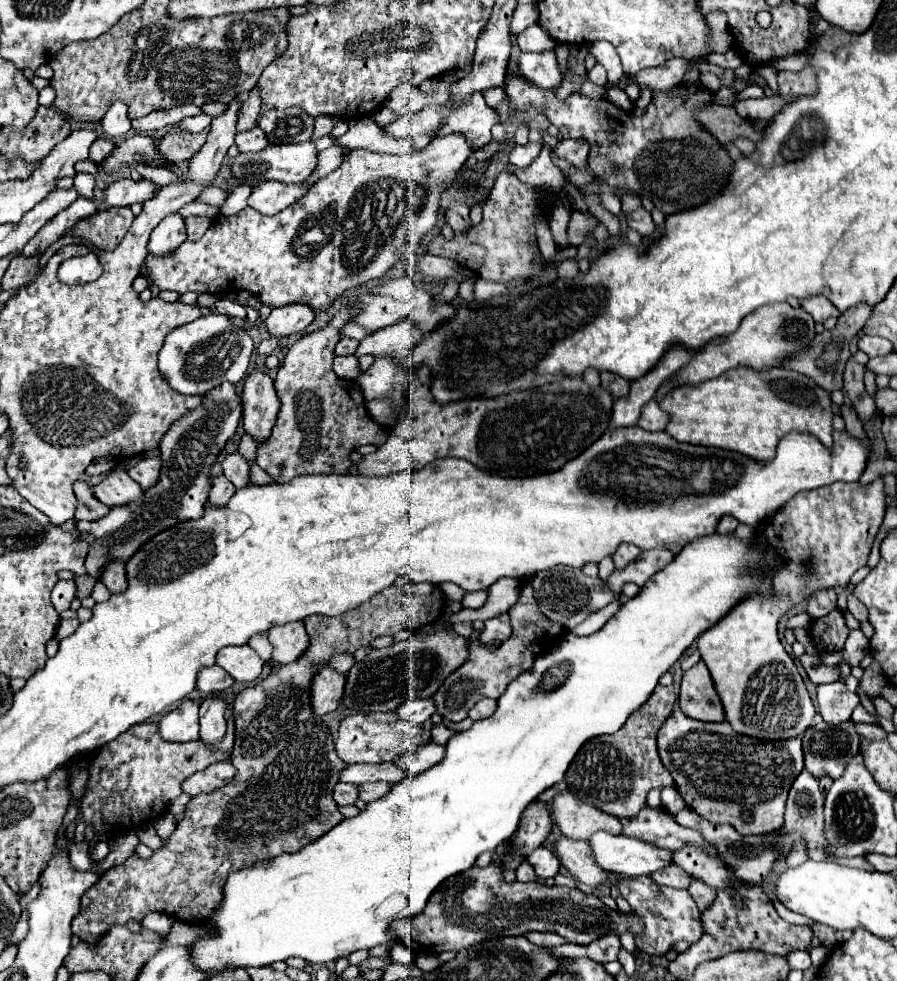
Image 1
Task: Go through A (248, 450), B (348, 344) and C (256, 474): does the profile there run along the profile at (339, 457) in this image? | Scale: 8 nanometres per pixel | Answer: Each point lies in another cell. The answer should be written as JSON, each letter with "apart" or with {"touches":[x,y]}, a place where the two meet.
{"A":{"touches":[256,454]},"B":{"touches":[336,345]},"C":{"touches":[265,471]}}

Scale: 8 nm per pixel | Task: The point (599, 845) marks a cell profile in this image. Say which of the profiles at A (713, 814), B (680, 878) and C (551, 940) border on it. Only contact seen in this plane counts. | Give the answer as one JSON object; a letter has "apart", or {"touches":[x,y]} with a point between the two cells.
{"A":"apart","B":{"touches":[661,869]},"C":"apart"}

